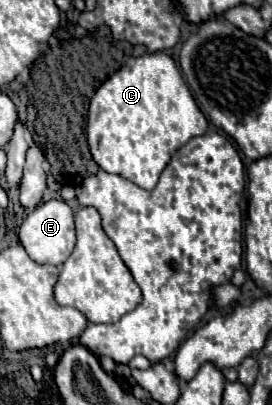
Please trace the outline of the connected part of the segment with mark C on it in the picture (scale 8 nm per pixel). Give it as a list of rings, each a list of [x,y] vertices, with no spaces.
[[[154,52],[146,56],[134,58],[130,64],[122,66],[118,72],[114,72],[92,96],[90,108],[88,108],[88,144],[90,144],[90,154],[94,162],[110,174],[120,174],[134,184],[152,190],[166,168],[166,164],[172,158],[172,152],[176,152],[180,146],[184,146],[190,138],[202,136],[206,132],[206,118],[196,106],[176,62],[164,54],[164,52]]]

